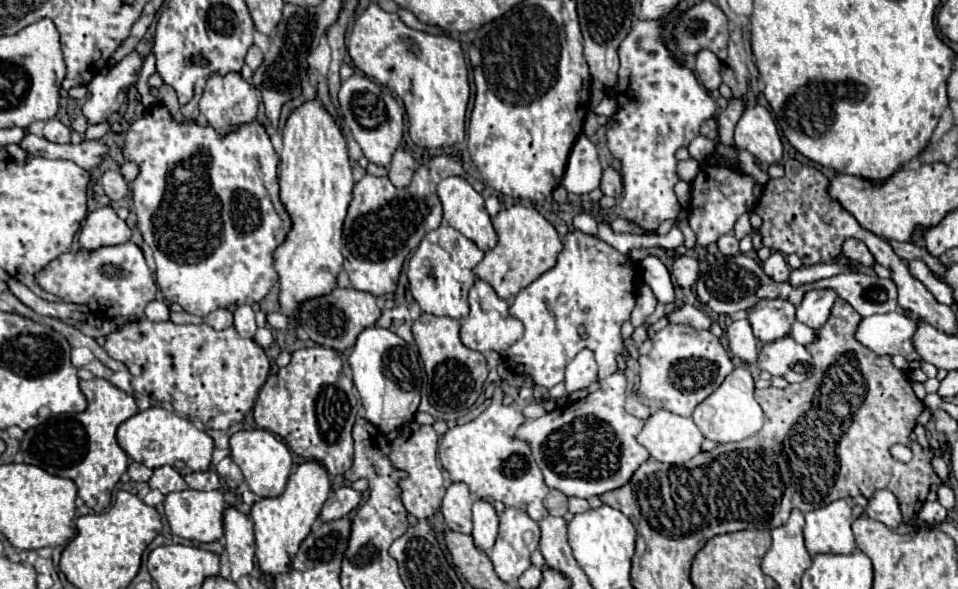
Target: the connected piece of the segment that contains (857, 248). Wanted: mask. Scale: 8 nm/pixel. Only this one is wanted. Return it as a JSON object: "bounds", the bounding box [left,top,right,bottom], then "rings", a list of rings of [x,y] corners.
{"bounds":[842,238,876,266],"rings":[[[850,238],[850,240],[844,242],[842,254],[844,254],[848,260],[858,262],[858,264],[862,264],[862,266],[874,266],[874,264],[876,264],[876,260],[874,260],[874,256],[870,254],[868,246],[866,246],[864,242],[860,242],[860,240],[854,240],[854,238]]]}

